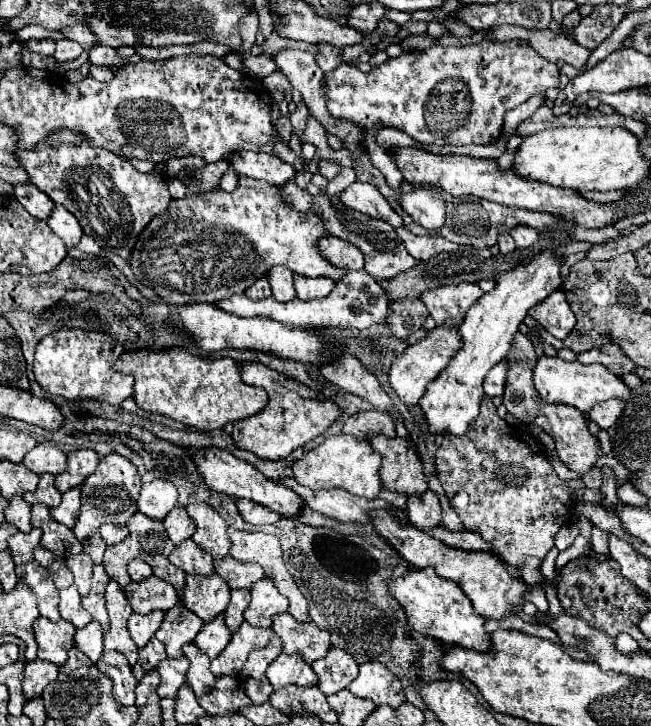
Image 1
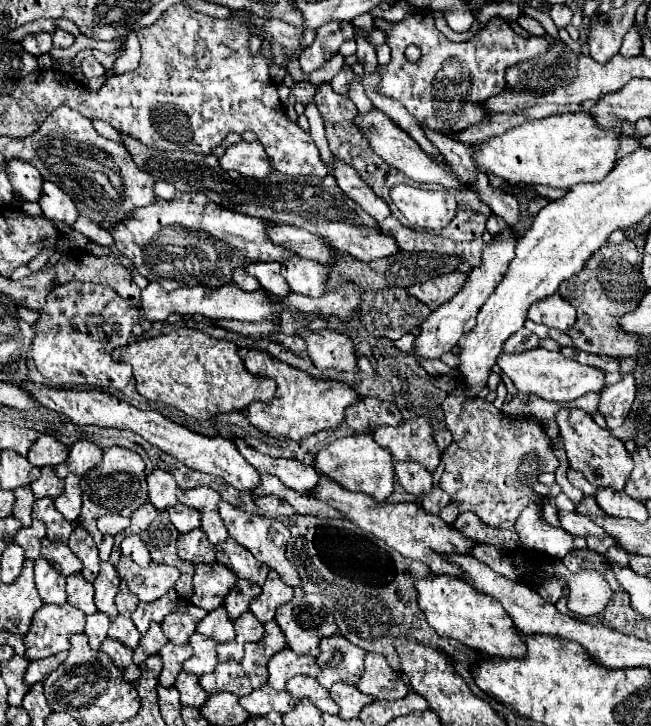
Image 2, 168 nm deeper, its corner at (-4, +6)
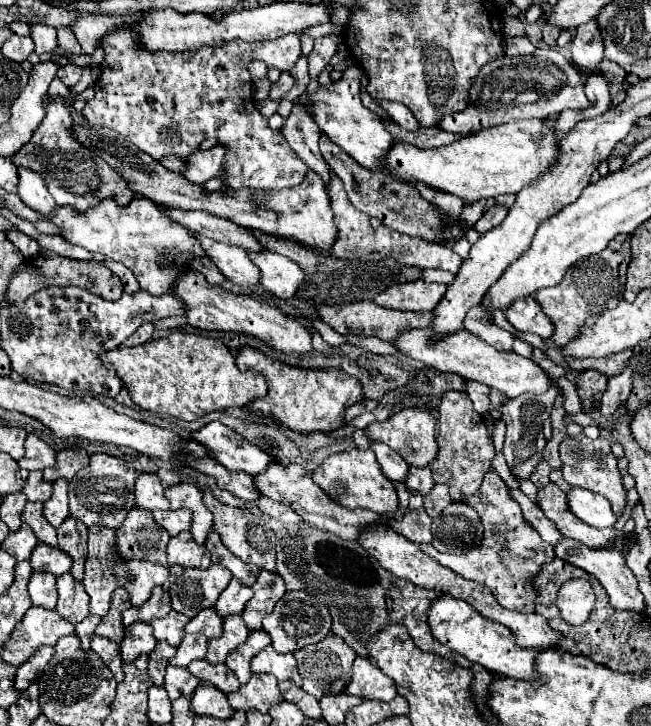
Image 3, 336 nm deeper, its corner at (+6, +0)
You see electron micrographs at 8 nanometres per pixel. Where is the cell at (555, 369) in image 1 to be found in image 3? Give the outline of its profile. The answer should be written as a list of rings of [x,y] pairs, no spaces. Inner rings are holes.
[[[430,328],[408,330],[408,332],[398,336],[394,346],[400,348],[406,356],[420,360],[420,362],[424,362],[424,364],[428,364],[440,372],[454,372],[466,380],[482,382],[490,388],[504,392],[508,398],[516,398],[522,392],[542,394],[542,392],[546,392],[546,388],[554,386],[554,380],[544,370],[540,370],[540,366],[534,364],[534,360],[518,356],[516,352],[494,350],[492,346],[486,346],[486,342],[482,342],[478,336],[470,334],[468,330],[454,332],[442,340],[432,340]]]

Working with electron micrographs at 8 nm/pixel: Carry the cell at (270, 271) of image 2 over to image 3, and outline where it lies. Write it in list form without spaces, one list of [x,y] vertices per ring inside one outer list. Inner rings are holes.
[[[198,236],[198,238],[206,250],[206,256],[218,266],[218,270],[230,282],[240,284],[240,286],[260,286],[258,268],[254,268],[254,262],[250,262],[250,256],[246,250],[210,242],[208,238],[202,238],[202,236]]]

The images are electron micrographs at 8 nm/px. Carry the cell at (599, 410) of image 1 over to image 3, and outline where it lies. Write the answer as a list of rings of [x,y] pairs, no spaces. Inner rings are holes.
[[[626,366],[622,374],[608,378],[608,388],[602,392],[600,406],[598,406],[600,414],[606,418],[614,416],[616,410],[626,402],[630,390],[632,390],[632,370]]]

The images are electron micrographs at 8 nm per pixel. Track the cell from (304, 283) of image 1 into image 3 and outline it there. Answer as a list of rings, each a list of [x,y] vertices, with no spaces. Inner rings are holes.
[[[260,252],[250,254],[252,262],[260,268],[262,286],[276,298],[292,298],[302,282],[302,268],[290,258],[282,258],[274,252]]]

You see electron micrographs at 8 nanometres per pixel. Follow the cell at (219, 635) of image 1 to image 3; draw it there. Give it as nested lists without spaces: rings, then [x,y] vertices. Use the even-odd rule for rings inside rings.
[[[206,608],[196,614],[184,628],[188,634],[204,634],[208,640],[218,638],[222,634],[222,618],[216,614],[214,608]]]

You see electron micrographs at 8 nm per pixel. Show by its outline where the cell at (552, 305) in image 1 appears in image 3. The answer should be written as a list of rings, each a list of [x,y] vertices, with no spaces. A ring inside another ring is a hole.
[[[532,296],[516,300],[504,314],[506,320],[520,332],[538,334],[544,340],[554,334],[554,324],[550,322],[550,318],[546,318],[542,308],[538,306],[538,300],[534,300]]]

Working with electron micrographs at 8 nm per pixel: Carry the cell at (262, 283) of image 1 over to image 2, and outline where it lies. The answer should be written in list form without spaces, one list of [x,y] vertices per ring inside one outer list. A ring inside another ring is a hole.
[[[244,268],[232,270],[232,284],[238,286],[240,290],[244,290],[244,292],[252,292],[252,290],[260,288],[260,284],[256,284],[256,280],[252,280],[252,276],[248,276],[244,272]]]

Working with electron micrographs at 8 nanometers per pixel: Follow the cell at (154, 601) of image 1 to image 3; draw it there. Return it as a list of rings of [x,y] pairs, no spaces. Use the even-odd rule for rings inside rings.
[[[124,560],[114,564],[114,574],[118,580],[122,580],[126,592],[130,594],[132,606],[142,606],[154,586],[162,586],[168,580],[168,570],[160,564],[154,562],[144,562],[144,560]],[[126,578],[130,578],[126,582]]]

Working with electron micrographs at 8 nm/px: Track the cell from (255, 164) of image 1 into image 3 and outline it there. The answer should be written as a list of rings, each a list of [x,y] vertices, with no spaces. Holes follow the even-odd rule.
[[[214,146],[212,150],[194,152],[188,160],[188,170],[184,176],[194,184],[206,184],[210,178],[222,178],[226,174],[224,158],[228,150],[226,146]]]

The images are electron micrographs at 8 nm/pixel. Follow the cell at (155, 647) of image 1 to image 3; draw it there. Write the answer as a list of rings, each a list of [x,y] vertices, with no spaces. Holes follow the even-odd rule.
[[[136,622],[130,626],[126,632],[120,650],[122,650],[122,660],[124,662],[134,662],[140,654],[150,654],[156,646],[156,638],[152,634],[152,626],[144,622]]]

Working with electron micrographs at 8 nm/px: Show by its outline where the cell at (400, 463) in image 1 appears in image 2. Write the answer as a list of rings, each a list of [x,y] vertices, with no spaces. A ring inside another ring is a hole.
[[[418,416],[404,420],[398,426],[380,426],[372,436],[382,448],[392,452],[394,460],[416,460],[430,472],[434,472],[440,462],[440,450],[426,418]]]

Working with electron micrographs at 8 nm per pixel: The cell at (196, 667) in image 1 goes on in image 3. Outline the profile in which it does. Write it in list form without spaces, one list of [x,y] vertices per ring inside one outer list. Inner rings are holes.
[[[186,634],[178,646],[176,656],[170,658],[170,664],[186,668],[192,660],[204,660],[206,648],[208,648],[208,640],[202,634]]]

